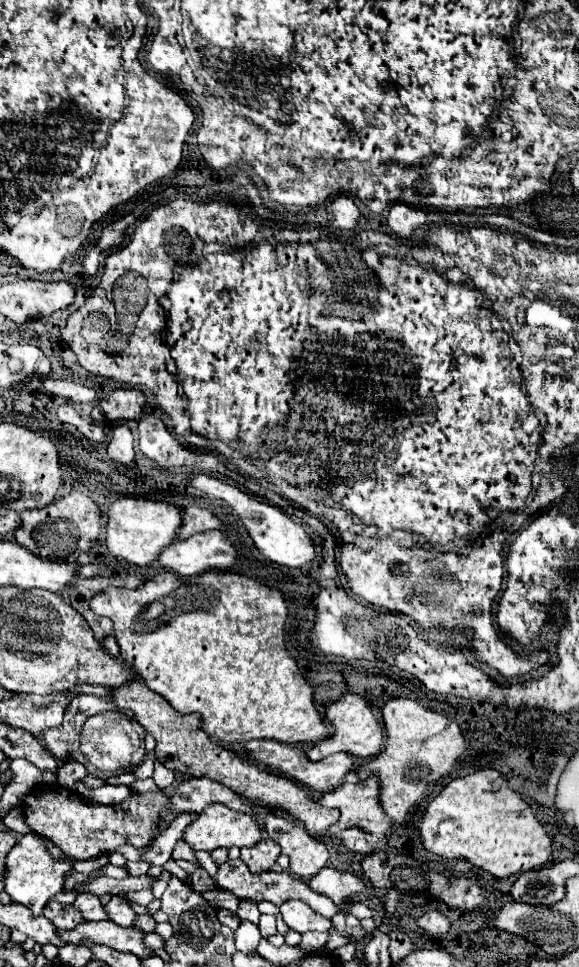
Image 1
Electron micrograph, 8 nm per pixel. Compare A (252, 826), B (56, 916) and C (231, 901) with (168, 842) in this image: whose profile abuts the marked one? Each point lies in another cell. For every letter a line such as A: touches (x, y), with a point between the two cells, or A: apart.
A: touches (189, 825)
B: apart
C: apart

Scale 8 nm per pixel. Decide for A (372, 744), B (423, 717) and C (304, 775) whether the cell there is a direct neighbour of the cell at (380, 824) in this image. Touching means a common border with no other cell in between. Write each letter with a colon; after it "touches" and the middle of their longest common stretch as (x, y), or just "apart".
A: apart
B: touches (381, 802)
C: touches (331, 790)

